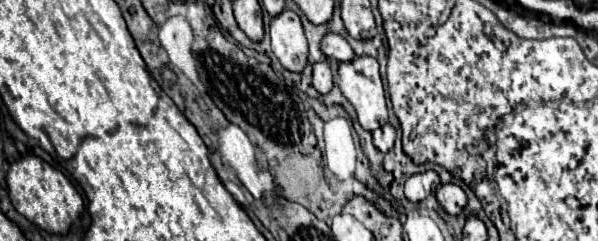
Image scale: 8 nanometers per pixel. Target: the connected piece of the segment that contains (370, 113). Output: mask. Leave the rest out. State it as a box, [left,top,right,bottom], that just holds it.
[339,56,387,132]

